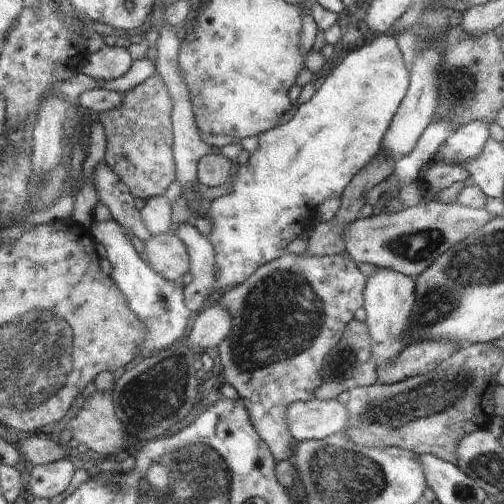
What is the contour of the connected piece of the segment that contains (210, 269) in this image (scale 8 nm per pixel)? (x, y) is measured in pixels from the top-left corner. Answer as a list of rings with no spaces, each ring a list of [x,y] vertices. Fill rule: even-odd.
[[[184,222],[177,230],[172,230],[183,244],[187,245],[187,251],[191,253],[191,269],[193,280],[187,284],[184,290],[184,302],[190,311],[198,314],[200,306],[210,296],[212,286],[216,284],[214,270],[216,270],[216,253],[210,240],[202,235],[196,227]]]

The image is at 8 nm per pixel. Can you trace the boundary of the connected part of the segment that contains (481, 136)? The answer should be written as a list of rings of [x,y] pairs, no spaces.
[[[471,122],[458,128],[438,148],[432,162],[455,166],[466,160],[476,160],[488,142],[488,128],[489,124],[484,122]]]

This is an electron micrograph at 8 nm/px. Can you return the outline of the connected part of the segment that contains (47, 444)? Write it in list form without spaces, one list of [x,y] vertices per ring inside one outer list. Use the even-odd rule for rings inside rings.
[[[31,434],[16,446],[23,461],[30,465],[52,464],[68,458],[67,446],[51,441],[43,435]]]

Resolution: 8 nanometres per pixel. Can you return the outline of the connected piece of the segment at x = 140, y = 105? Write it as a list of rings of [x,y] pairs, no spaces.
[[[155,74],[132,90],[124,91],[122,106],[110,112],[99,112],[106,135],[104,162],[116,172],[134,198],[152,199],[165,194],[174,182],[172,158],[172,98],[160,75]]]

